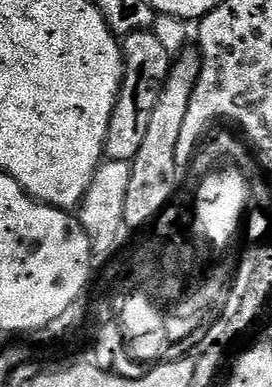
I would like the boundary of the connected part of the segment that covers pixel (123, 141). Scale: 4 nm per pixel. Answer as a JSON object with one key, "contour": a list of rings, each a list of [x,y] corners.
{"contour":[[[154,30],[134,32],[122,37],[123,49],[123,85],[117,98],[117,106],[113,110],[113,118],[109,122],[109,134],[103,147],[107,160],[135,159],[137,150],[141,150],[141,141],[145,139],[145,129],[149,127],[149,117],[153,115],[153,106],[157,106],[157,98],[167,81],[171,69],[173,53],[165,46],[161,38],[157,38]]]}

